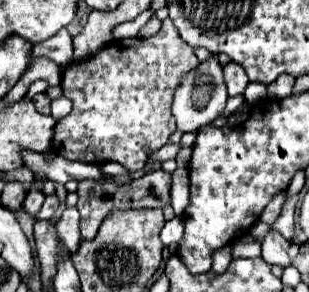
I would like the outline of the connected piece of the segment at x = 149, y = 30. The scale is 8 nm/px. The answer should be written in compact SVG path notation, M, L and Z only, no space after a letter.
M153 16L153 18L139 30L139 36L141 36L141 38L149 38L149 36L157 34L159 28L161 28L161 20L159 20L157 16Z

